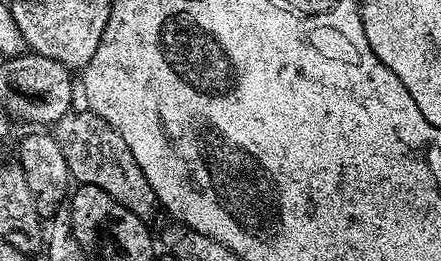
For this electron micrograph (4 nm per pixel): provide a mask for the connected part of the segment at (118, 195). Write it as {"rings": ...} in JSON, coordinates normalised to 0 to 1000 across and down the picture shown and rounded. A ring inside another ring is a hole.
{"rings":[[[202,418],[161,425],[120,483],[118,510],[145,586],[161,682],[181,709],[218,709],[234,724],[268,782],[281,785],[327,847],[351,816],[361,782],[351,732],[336,705],[336,686],[308,602],[281,544],[281,525],[222,437]]]}

